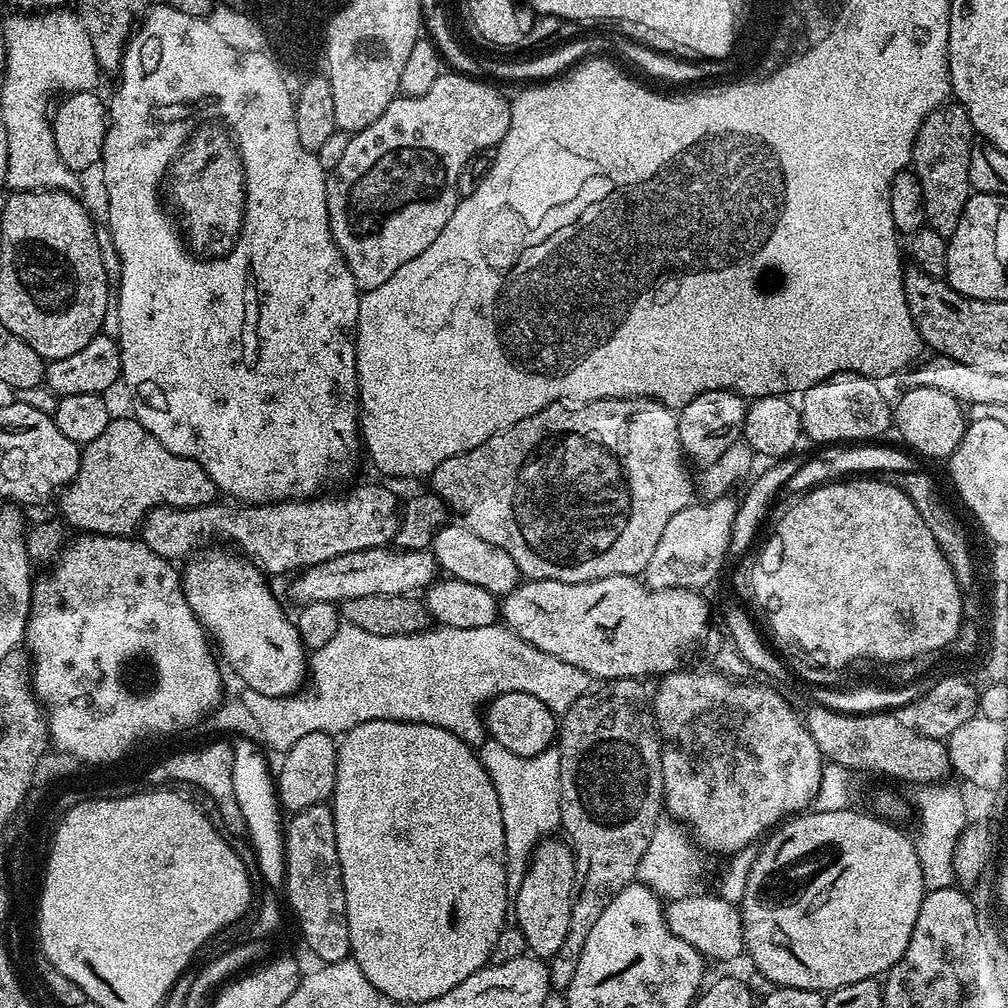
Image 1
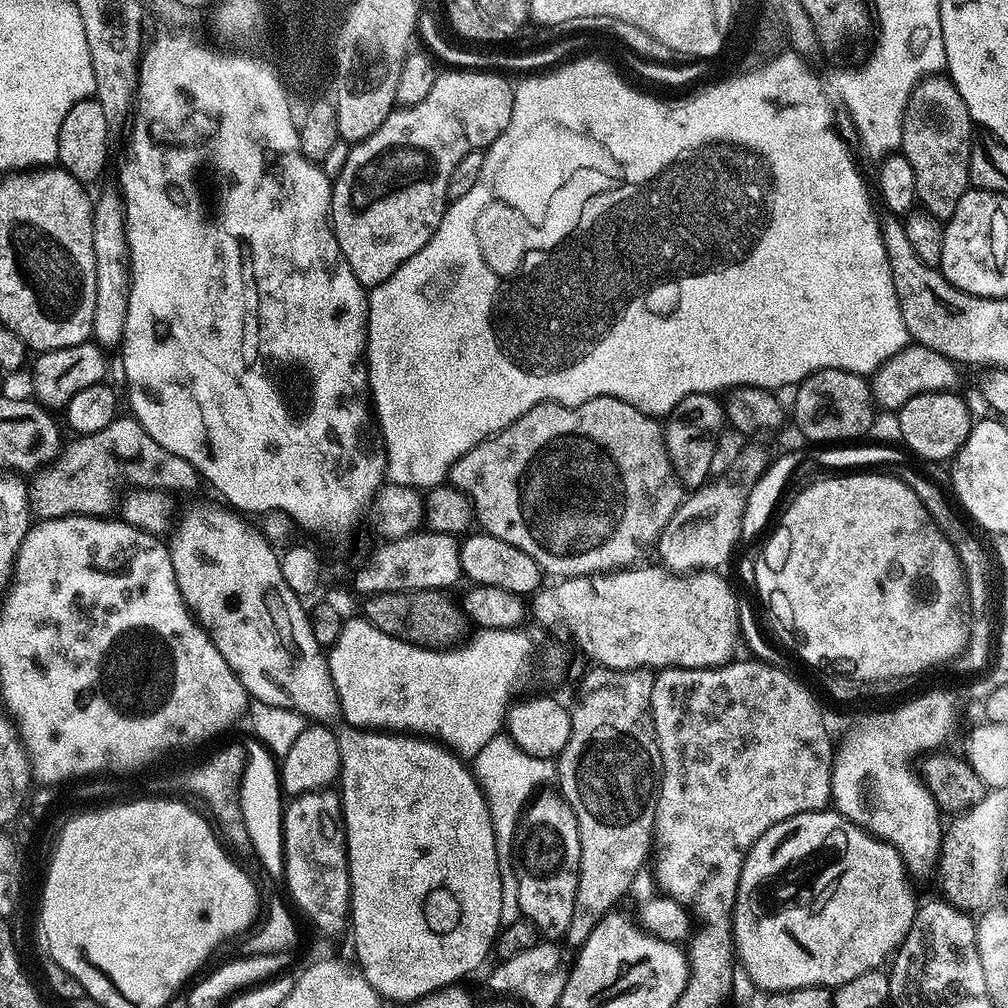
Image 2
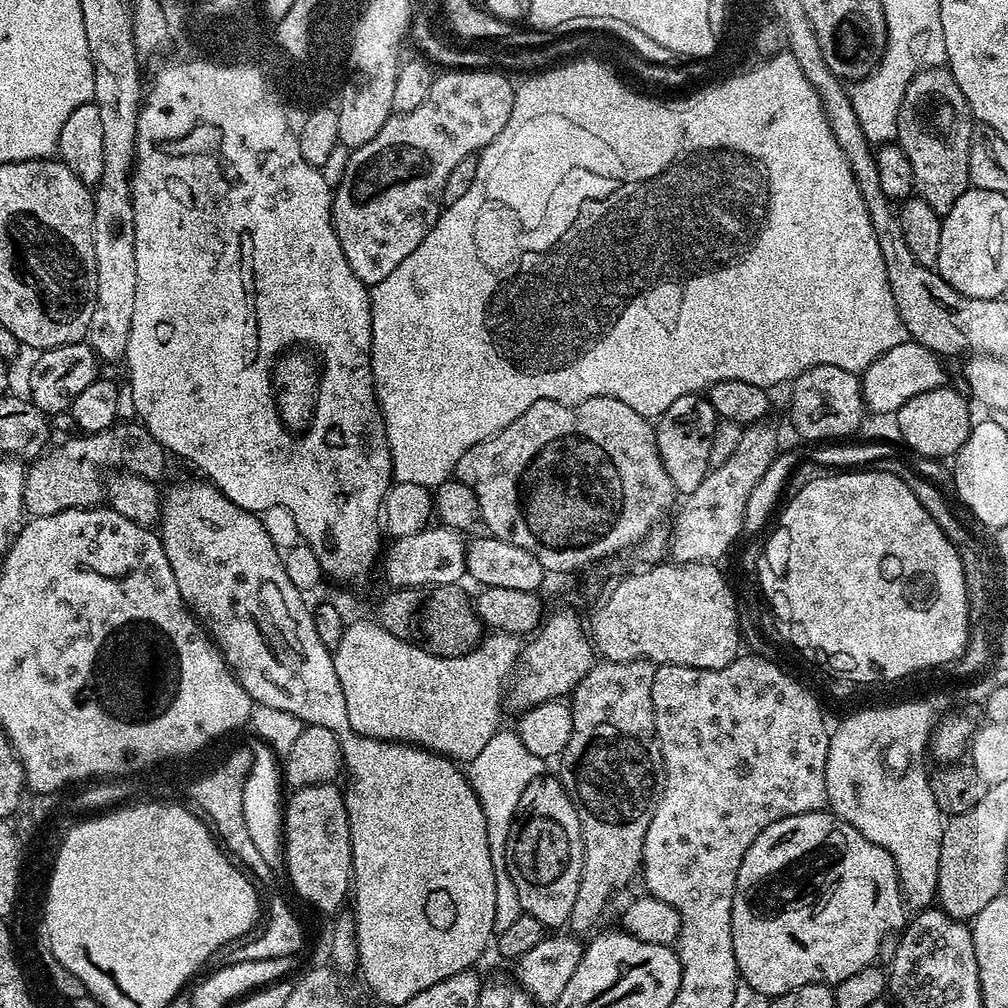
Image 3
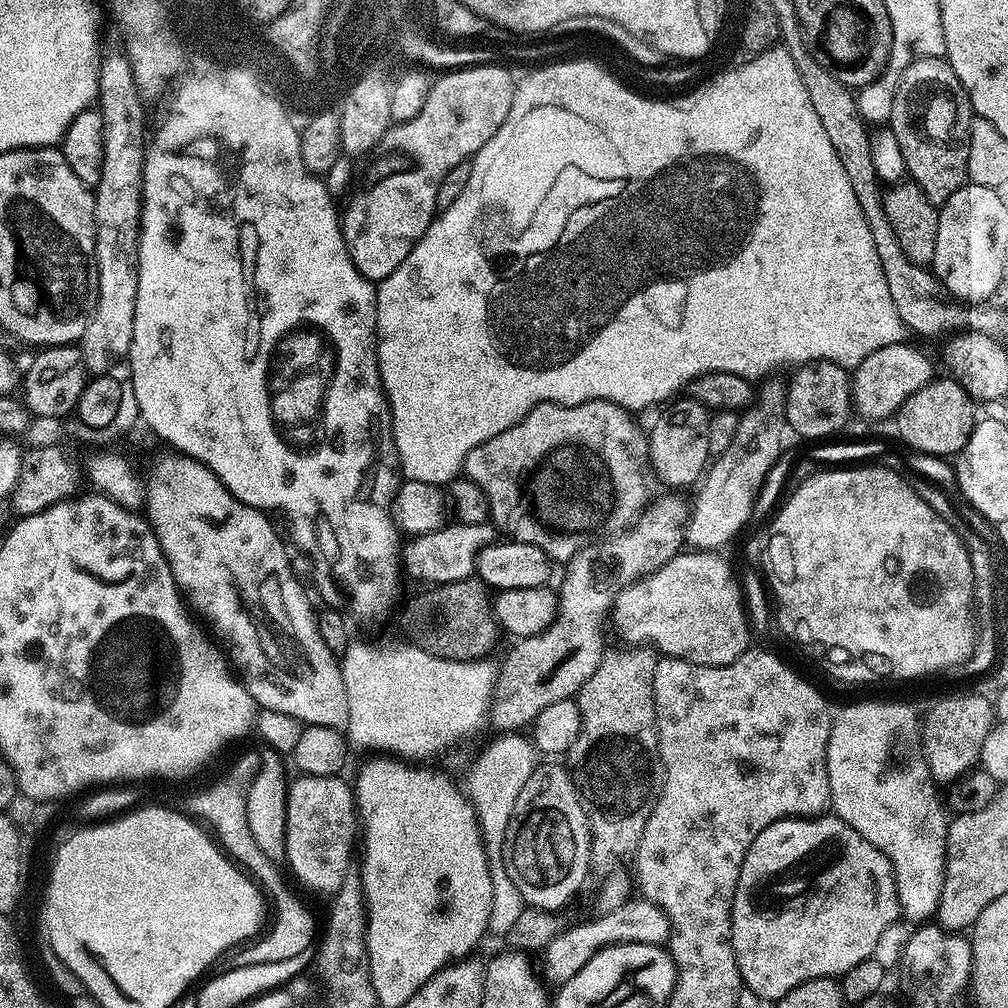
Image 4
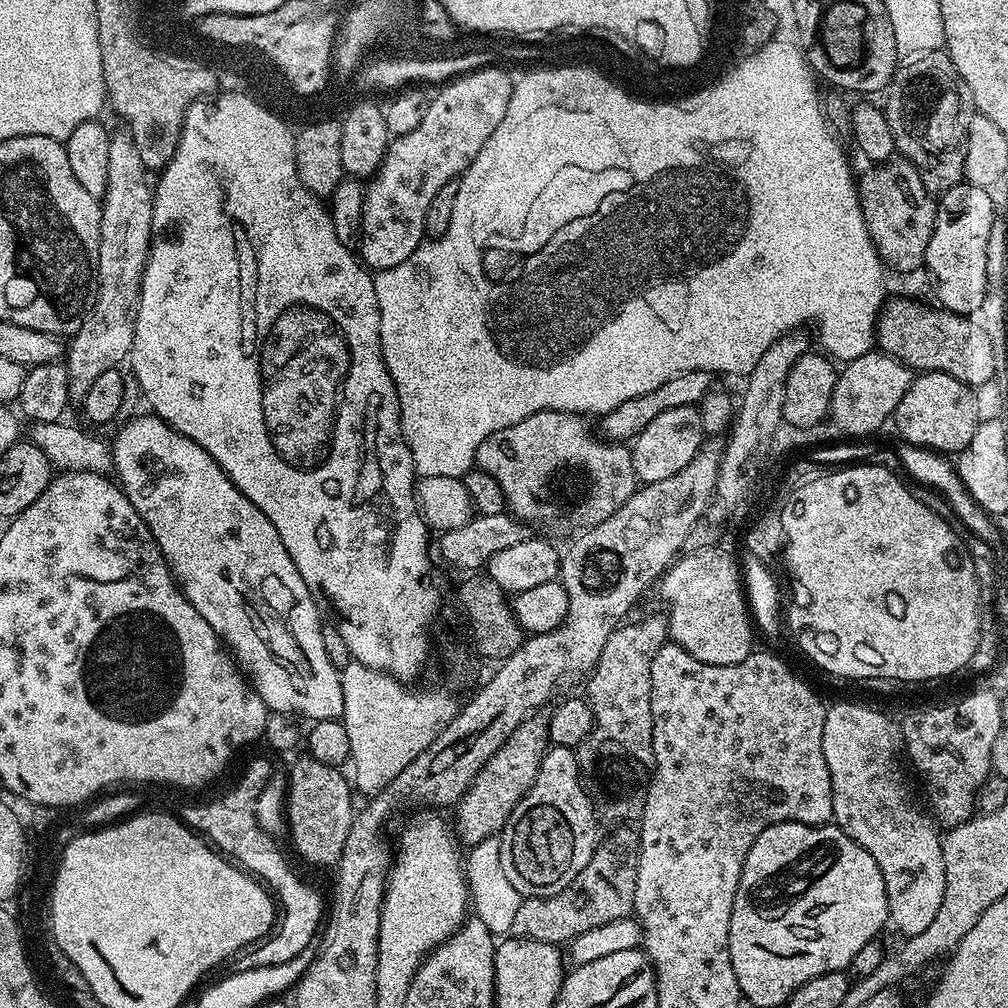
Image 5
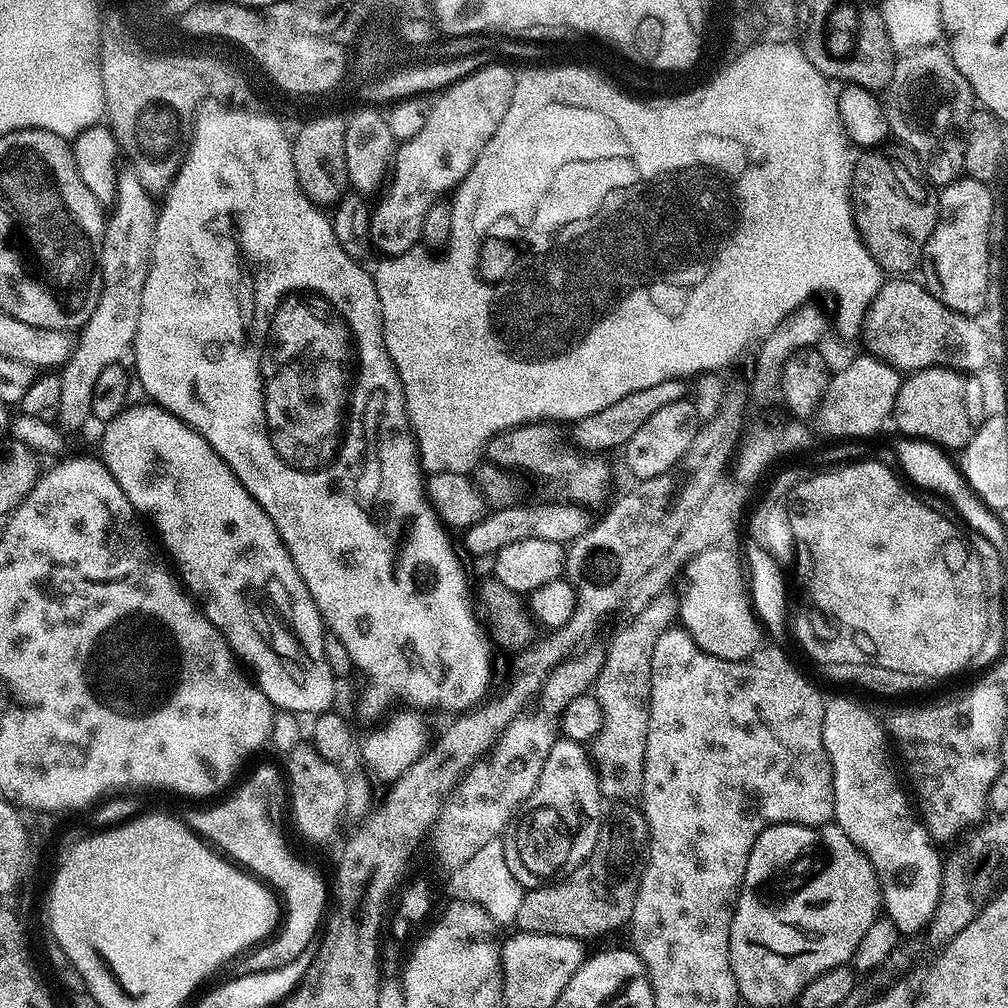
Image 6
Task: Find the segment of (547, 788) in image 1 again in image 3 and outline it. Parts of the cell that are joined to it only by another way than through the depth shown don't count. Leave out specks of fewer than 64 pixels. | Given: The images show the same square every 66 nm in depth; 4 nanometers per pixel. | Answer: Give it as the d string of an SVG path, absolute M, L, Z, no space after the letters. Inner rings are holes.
M497 730L490 742L486 742L485 748L478 753L478 758L471 760L466 768L469 785L475 790L486 814L488 845L492 850L492 861L498 866L505 863L512 825L526 786L530 786L532 780L538 779L546 772L545 761L530 754L530 750L522 746L515 731L504 731Z

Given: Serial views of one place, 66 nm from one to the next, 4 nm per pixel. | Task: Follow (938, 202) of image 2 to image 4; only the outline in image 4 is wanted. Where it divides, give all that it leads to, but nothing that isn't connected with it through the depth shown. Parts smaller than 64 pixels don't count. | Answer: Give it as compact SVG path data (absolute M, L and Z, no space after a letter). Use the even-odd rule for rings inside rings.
M918 56L909 61L900 81L892 88L892 109L887 123L894 138L898 138L911 183L923 190L931 204L940 206L954 190L969 183L972 103L944 56Z

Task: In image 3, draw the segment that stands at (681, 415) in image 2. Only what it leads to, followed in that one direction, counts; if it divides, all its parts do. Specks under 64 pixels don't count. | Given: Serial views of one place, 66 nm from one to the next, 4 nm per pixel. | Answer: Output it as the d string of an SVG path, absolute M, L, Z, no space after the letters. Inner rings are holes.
M700 394L678 398L655 421L658 454L662 458L662 466L666 466L666 474L670 474L676 483L676 491L687 494L698 490L698 486L708 477L710 471L710 446L714 442L714 430L718 417L714 406Z

